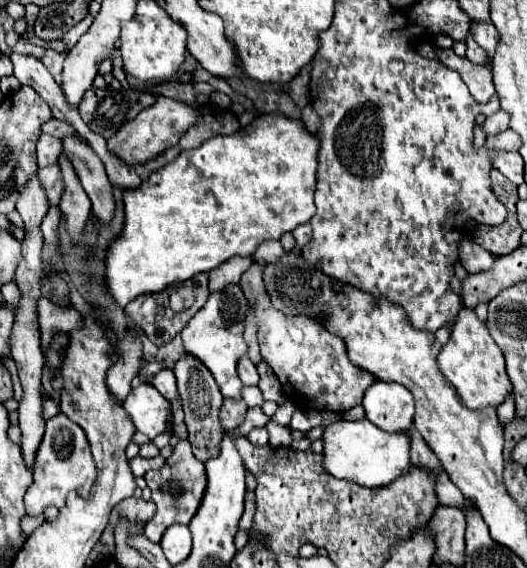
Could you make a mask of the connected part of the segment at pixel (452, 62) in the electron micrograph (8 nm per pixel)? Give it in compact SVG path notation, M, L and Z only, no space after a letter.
M437 49L437 55L443 65L461 73L465 85L469 87L469 91L477 103L491 101L491 97L495 95L495 89L493 89L493 81L491 81L493 73L491 73L489 65L475 65L467 57L455 55L453 49Z

